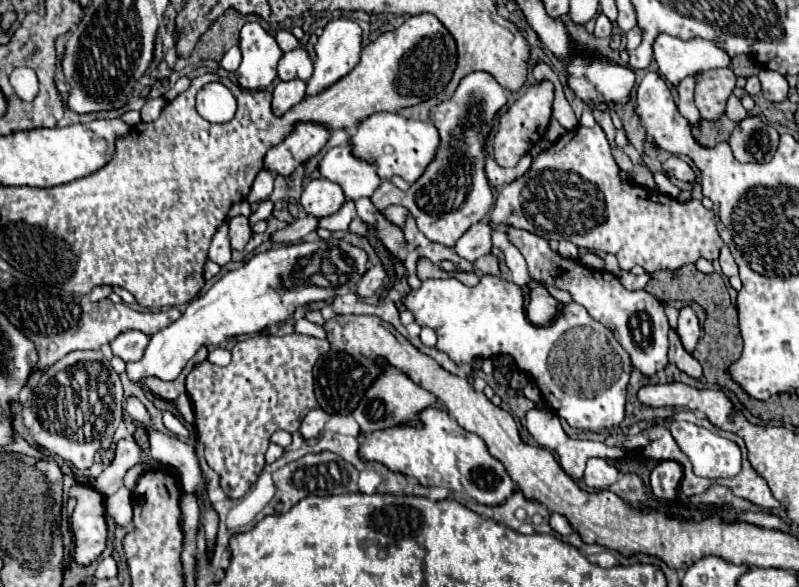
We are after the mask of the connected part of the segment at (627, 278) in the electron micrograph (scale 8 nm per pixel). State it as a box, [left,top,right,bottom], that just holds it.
[618,271,650,291]

